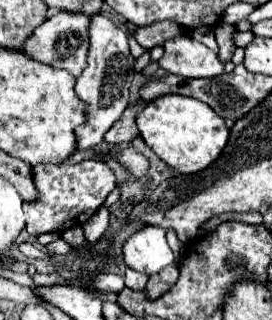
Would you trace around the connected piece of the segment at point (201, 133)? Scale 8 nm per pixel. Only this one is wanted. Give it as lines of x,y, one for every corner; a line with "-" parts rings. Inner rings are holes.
160,95
144,105
144,109
136,115
136,125
146,141
146,145
170,167
180,173
196,173
206,169
216,157
220,149
228,143
228,127
222,117
218,117
212,107
194,97
186,95

